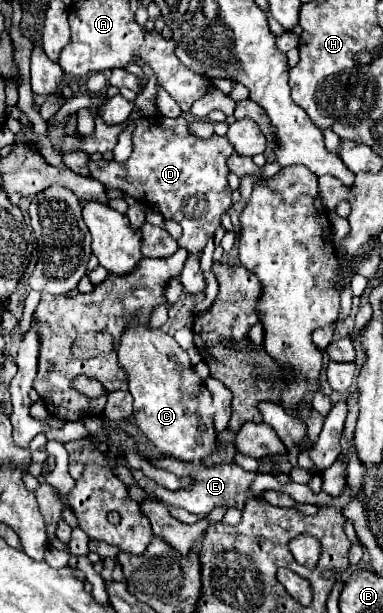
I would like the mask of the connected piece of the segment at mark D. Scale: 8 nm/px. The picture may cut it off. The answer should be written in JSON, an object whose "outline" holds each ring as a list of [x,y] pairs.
{"outline":[[[146,116],[146,118],[140,118],[136,120],[134,124],[134,136],[132,136],[132,142],[134,142],[134,148],[132,148],[132,156],[120,164],[116,160],[88,160],[88,170],[90,170],[90,176],[100,180],[106,188],[118,188],[122,192],[126,192],[128,196],[132,196],[134,200],[146,204],[146,206],[158,206],[158,210],[162,212],[162,216],[166,220],[172,220],[176,224],[182,226],[182,240],[178,240],[178,244],[182,248],[186,248],[190,252],[186,264],[184,264],[184,270],[182,270],[182,276],[180,276],[180,282],[184,286],[186,292],[190,294],[196,294],[196,292],[202,292],[206,288],[206,282],[202,278],[202,272],[200,272],[200,254],[202,254],[202,248],[206,246],[206,240],[220,228],[220,218],[228,212],[228,208],[232,206],[232,200],[230,200],[230,186],[226,182],[226,176],[228,176],[228,158],[232,156],[234,148],[230,144],[230,140],[226,136],[218,136],[218,134],[212,134],[210,138],[202,140],[202,138],[196,138],[192,134],[188,134],[188,122],[184,116],[178,116],[178,118],[166,118],[166,116]]]}

